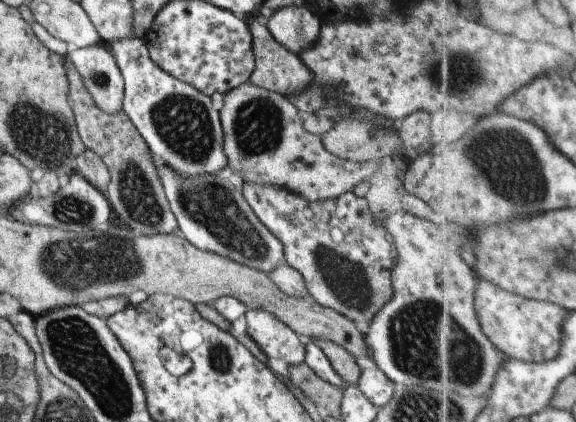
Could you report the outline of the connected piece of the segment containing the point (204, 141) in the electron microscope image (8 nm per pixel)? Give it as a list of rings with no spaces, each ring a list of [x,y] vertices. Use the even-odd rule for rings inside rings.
[[[115,39],[110,42],[108,47],[124,82],[122,111],[137,129],[139,137],[146,142],[148,150],[158,157],[165,167],[171,168],[176,175],[184,179],[216,175],[216,172],[225,168],[228,162],[222,151],[222,128],[218,112],[211,107],[209,97],[163,72],[149,58],[145,43],[141,39]]]

